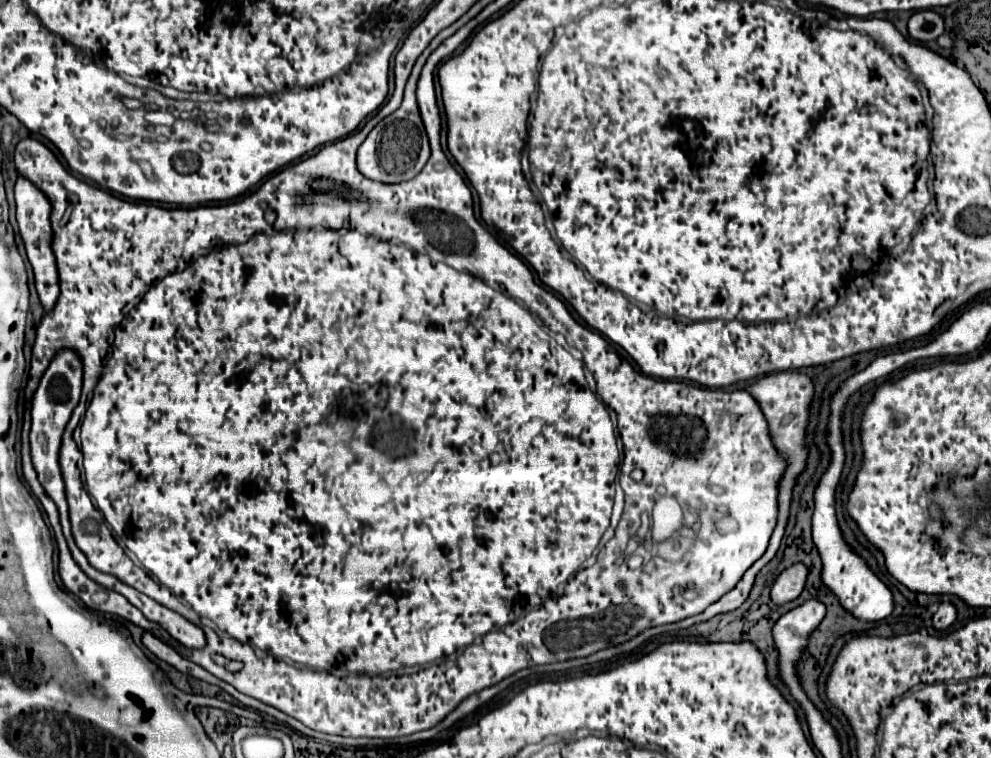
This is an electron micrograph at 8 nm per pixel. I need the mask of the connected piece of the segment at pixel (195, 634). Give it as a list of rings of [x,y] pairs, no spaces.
[[[64,525],[64,537],[66,537],[66,541],[68,541],[68,547],[70,547],[70,551],[72,551],[72,557],[74,557],[74,561],[80,565],[80,569],[84,569],[84,573],[88,575],[88,577],[92,577],[92,581],[96,581],[98,585],[104,585],[106,589],[112,589],[112,591],[116,591],[116,593],[120,593],[120,595],[124,595],[134,607],[138,607],[142,613],[144,613],[144,617],[148,619],[148,621],[154,621],[154,623],[158,623],[160,627],[164,627],[180,645],[184,645],[184,647],[188,647],[188,649],[202,649],[204,645],[206,645],[206,635],[204,635],[204,631],[200,629],[200,627],[196,627],[194,623],[190,623],[190,621],[186,621],[182,615],[178,615],[178,613],[174,613],[174,611],[170,611],[170,609],[166,609],[166,607],[162,607],[162,605],[158,605],[156,601],[152,601],[150,597],[146,597],[144,593],[140,593],[140,591],[136,591],[134,587],[130,587],[130,585],[126,585],[126,583],[122,583],[122,581],[118,581],[116,577],[112,577],[112,575],[104,575],[104,573],[100,573],[100,571],[96,571],[88,561],[86,561],[86,557],[84,557],[84,553],[74,545],[74,539],[72,539],[72,535],[70,535],[70,531],[68,531],[68,525]]]

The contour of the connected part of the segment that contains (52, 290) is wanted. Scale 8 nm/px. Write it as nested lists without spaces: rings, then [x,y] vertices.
[[[28,179],[16,181],[14,195],[16,195],[16,219],[18,219],[20,235],[26,245],[28,261],[32,263],[32,269],[34,269],[36,291],[40,295],[44,313],[48,313],[48,309],[52,309],[52,305],[56,305],[56,301],[60,297],[60,279],[56,273],[56,257],[52,253],[52,223],[50,223],[52,205],[50,205],[48,197],[44,197],[44,193],[40,193],[40,189],[36,189],[36,185],[32,185]]]

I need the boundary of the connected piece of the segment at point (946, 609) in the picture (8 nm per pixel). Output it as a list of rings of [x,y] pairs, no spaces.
[[[942,601],[938,605],[938,611],[932,617],[932,625],[942,631],[942,629],[950,627],[954,623],[954,619],[956,619],[956,607],[950,601]]]

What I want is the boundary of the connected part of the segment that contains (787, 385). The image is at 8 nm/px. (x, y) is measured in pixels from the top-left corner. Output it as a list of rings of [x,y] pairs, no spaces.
[[[794,370],[784,371],[784,373],[772,373],[768,377],[760,377],[756,379],[746,391],[750,391],[754,395],[754,399],[760,403],[768,423],[770,423],[770,431],[772,437],[776,441],[776,445],[782,451],[790,451],[790,461],[788,461],[788,473],[780,483],[780,519],[778,519],[778,529],[774,531],[772,539],[774,543],[782,539],[784,527],[788,523],[788,515],[790,515],[790,503],[792,503],[792,489],[796,485],[798,475],[806,469],[806,461],[808,461],[808,445],[806,445],[806,427],[810,421],[810,403],[814,401],[814,381],[808,375],[802,375]]]

